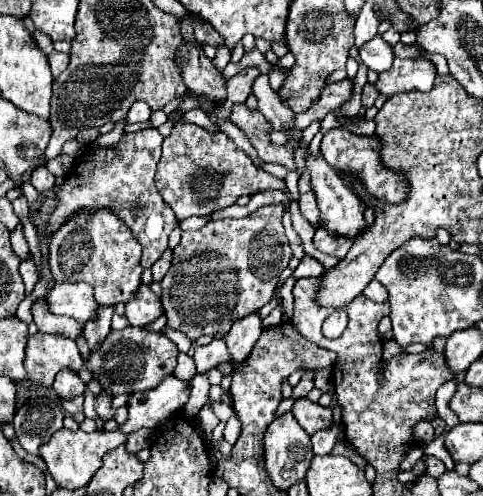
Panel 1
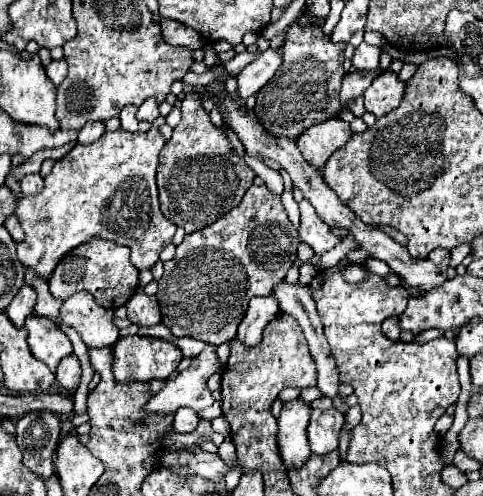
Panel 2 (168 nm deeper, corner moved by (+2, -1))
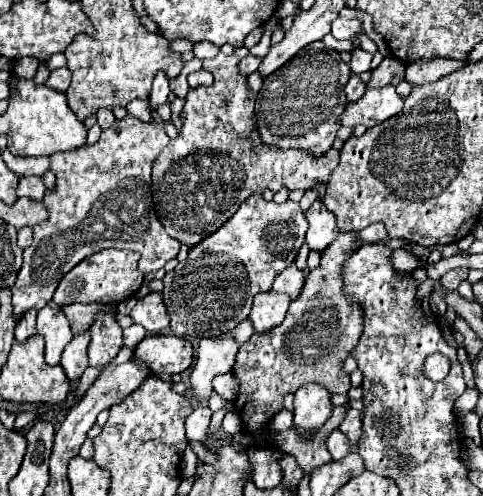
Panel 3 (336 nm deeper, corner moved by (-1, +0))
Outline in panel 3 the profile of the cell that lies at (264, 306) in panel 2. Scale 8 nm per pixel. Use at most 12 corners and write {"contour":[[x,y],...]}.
{"contour":[[280,292],[254,296],[250,320],[256,332],[280,324],[292,298]]}

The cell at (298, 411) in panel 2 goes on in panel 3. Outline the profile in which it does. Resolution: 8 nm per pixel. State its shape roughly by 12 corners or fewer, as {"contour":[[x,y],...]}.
{"contour":[[304,384],[294,394],[294,426],[318,430],[332,414],[332,392]]}

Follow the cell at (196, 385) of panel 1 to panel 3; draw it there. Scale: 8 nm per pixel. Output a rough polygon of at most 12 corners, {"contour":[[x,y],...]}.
{"contour":[[188,443],[184,456],[182,478],[195,474],[198,458]]}

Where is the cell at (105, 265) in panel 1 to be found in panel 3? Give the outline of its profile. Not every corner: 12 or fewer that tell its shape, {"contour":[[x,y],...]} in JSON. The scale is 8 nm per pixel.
{"contour":[[102,250],[72,268],[56,306],[122,302],[142,286],[140,254]]}

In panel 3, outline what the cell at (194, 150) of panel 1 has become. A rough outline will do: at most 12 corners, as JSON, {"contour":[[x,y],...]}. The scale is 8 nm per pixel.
{"contour":[[222,52],[152,164],[154,210],[188,248],[266,188],[328,182],[338,150],[266,146]]}

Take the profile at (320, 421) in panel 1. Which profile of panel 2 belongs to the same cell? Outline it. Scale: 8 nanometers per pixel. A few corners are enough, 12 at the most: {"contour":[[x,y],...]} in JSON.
{"contour":[[311,409],[307,437],[311,451],[337,449],[345,415]]}

